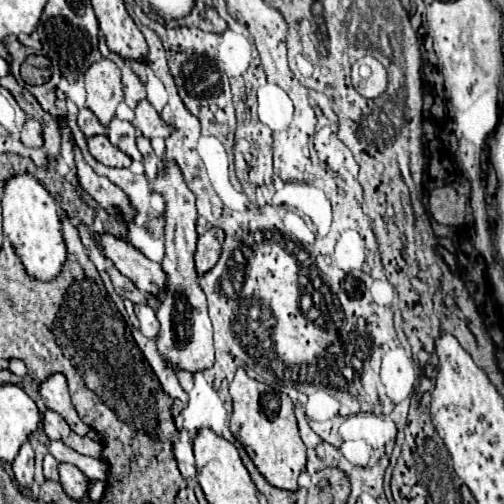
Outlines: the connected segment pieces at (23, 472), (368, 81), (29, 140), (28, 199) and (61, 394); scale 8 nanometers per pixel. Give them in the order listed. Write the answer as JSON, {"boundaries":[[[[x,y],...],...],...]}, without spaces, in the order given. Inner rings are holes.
{"boundaries":[[[[26,442],[20,448],[20,454],[16,456],[14,464],[12,464],[12,472],[16,482],[22,488],[30,488],[32,486],[32,476],[34,476],[34,450],[30,446],[30,442]]],[[[364,56],[352,64],[352,84],[364,98],[378,98],[388,84],[386,68],[374,56]]],[[[28,120],[22,128],[22,142],[26,146],[32,146],[32,148],[42,148],[44,146],[44,140],[42,140],[42,126],[38,120]]],[[[18,174],[10,178],[4,186],[2,210],[4,236],[12,242],[26,274],[32,280],[40,282],[48,282],[60,276],[66,260],[66,244],[62,236],[62,220],[58,214],[58,206],[50,192],[32,174]]],[[[56,372],[52,376],[48,376],[42,384],[40,384],[40,396],[44,398],[44,404],[62,414],[62,418],[70,424],[70,428],[80,434],[80,436],[86,436],[90,432],[90,428],[80,420],[78,412],[74,410],[72,402],[70,402],[70,392],[68,392],[68,384],[66,384],[66,378],[64,374]]]]}

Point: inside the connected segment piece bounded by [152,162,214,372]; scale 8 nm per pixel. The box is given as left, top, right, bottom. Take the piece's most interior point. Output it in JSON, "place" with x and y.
{"place":[185,339]}

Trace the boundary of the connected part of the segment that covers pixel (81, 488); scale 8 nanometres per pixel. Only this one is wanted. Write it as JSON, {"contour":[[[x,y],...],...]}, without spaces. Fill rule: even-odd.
{"contour":[[[60,464],[58,470],[60,470],[60,484],[64,492],[72,500],[82,500],[86,496],[86,486],[88,486],[88,478],[82,474],[82,470],[78,470],[72,464]]]}

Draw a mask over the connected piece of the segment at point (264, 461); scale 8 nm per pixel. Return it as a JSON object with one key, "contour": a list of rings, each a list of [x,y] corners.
{"contour":[[[244,368],[236,370],[236,376],[230,382],[230,396],[234,402],[230,432],[244,446],[258,472],[272,486],[294,492],[298,488],[296,480],[306,468],[306,448],[298,434],[292,400],[286,394],[276,392],[272,386],[248,378]]]}

